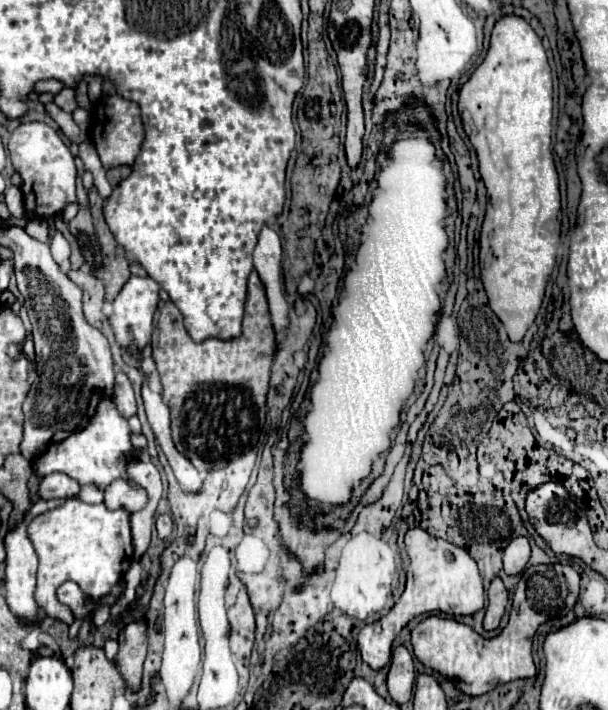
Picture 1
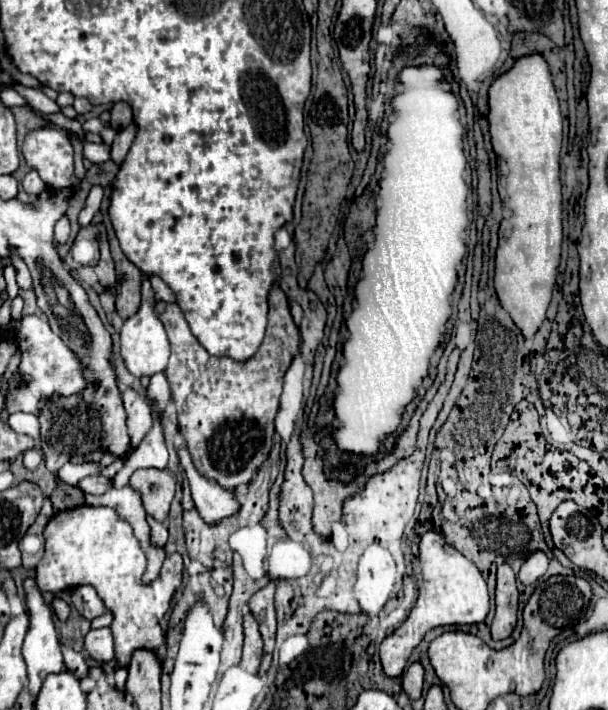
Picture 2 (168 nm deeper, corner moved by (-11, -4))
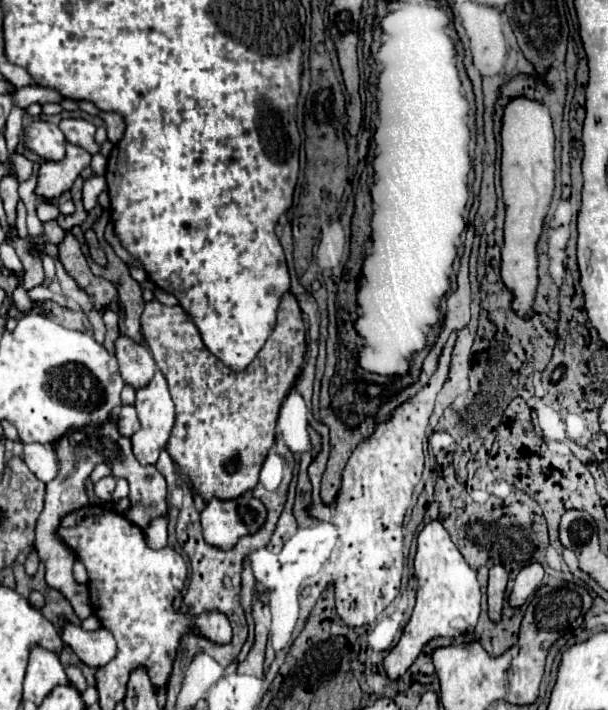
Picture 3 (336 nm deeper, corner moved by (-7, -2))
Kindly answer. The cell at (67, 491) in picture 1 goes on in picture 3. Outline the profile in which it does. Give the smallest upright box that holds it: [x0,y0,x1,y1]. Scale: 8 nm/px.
[95,476,115,502]

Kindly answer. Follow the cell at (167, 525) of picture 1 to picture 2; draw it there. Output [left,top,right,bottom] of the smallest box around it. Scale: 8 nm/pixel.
[35,506,183,668]

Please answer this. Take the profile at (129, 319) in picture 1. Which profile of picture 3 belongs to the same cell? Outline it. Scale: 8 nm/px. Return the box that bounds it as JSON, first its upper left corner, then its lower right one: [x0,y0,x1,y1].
[115,336,155,388]

